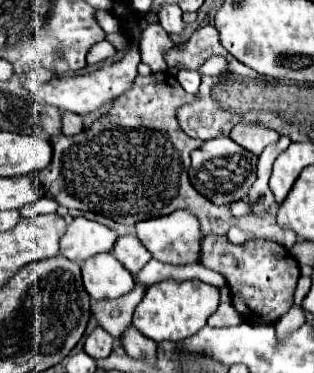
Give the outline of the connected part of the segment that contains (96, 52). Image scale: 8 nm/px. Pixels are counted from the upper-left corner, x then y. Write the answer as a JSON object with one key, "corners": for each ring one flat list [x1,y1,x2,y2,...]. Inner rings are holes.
{"corners":[[102,40,102,42,98,42,98,44,94,44,90,48,90,52,88,52,88,64,98,64,98,62,102,62,106,58,112,58,114,54,116,54,114,46,108,40]]}

